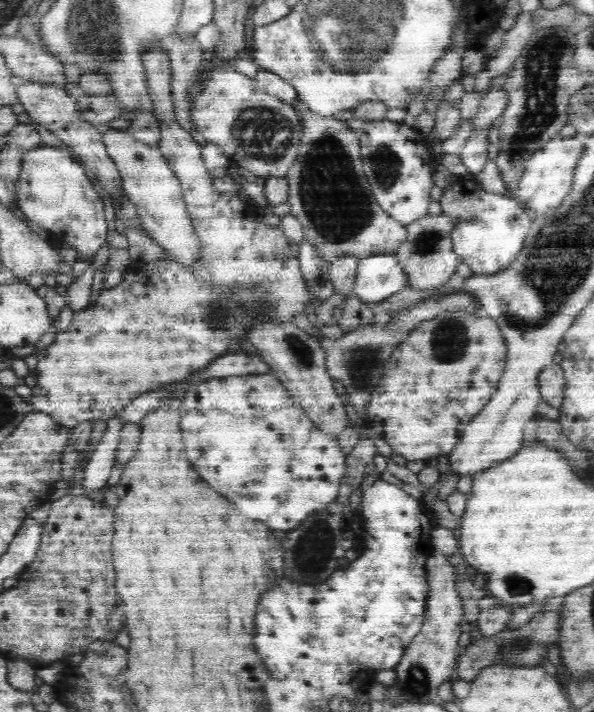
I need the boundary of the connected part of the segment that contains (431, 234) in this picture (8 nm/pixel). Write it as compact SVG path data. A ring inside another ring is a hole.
M428 214L406 226L409 237L406 242L398 246L395 252L402 267L409 273L409 282L405 292L408 288L440 287L456 279L456 267L462 259L458 258L453 251L451 230L456 223L462 223L461 218L453 218L445 214L438 216Z

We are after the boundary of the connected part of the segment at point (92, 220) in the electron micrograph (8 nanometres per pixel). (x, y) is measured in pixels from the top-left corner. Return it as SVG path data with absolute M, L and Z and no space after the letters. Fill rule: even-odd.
M43 144L42 148L34 147L27 151L22 158L18 179L15 180L15 206L26 216L25 221L30 220L38 228L44 228L54 245L74 248L78 251L78 260L92 261L98 249L107 243L109 225L104 218L104 206L94 192L92 180L88 180L84 166L76 162L70 153L69 147L62 150Z

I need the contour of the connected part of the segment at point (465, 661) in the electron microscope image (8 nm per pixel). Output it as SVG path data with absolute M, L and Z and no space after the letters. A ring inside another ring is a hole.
M558 610L538 611L529 622L519 629L504 627L504 632L487 635L486 638L476 639L463 649L458 655L458 662L455 666L454 679L473 681L482 669L492 665L508 665L510 668L524 668L524 666L538 666L546 660L546 646L552 646L558 642L558 630L562 632L562 620Z

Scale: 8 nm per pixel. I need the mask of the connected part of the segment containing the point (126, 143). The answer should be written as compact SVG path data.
M104 126L101 134L108 156L114 161L122 179L124 193L136 205L140 226L160 247L168 251L172 259L191 267L199 254L199 238L186 210L180 181L166 160L163 160L159 146L149 146L136 140L134 135L123 129Z

